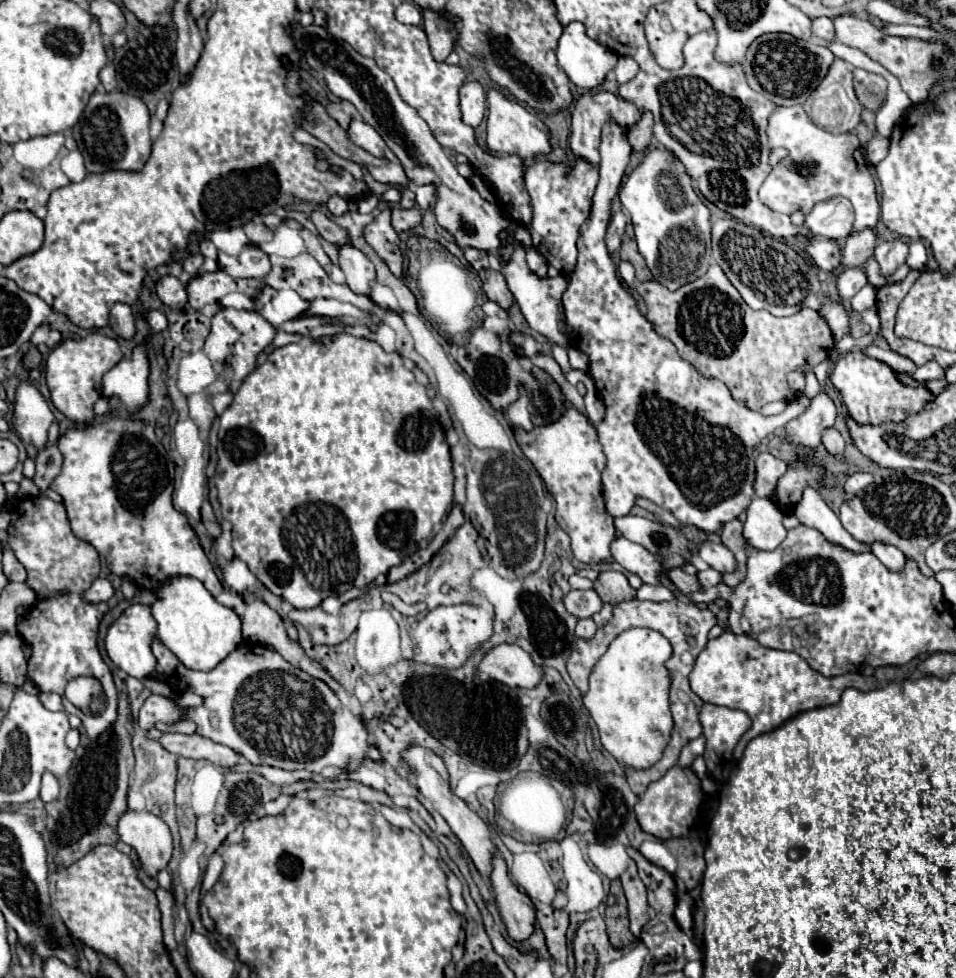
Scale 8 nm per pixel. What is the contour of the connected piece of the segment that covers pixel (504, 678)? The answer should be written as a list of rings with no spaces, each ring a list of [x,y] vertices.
[[[508,643],[490,649],[478,665],[478,671],[508,687],[534,689],[542,679],[532,657],[522,647]]]

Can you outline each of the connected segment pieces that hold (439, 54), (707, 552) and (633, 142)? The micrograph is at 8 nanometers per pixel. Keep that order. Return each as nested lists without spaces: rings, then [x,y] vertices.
[[[424,11],[424,31],[428,35],[428,45],[432,51],[432,57],[436,61],[444,61],[456,43],[456,31],[454,21],[444,17],[442,13]]]
[[[706,541],[700,545],[698,549],[698,555],[716,571],[720,573],[734,573],[738,563],[734,559],[734,555],[722,545],[722,543],[712,543],[712,541]]]
[[[642,113],[640,123],[630,127],[628,143],[632,151],[636,153],[644,153],[648,149],[648,145],[652,143],[652,115],[650,113]]]

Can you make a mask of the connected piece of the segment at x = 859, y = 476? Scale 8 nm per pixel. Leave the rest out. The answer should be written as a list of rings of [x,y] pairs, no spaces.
[[[854,473],[848,477],[844,489],[846,489],[846,493],[858,493],[860,489],[868,487],[872,481],[874,481],[874,477],[870,473]]]

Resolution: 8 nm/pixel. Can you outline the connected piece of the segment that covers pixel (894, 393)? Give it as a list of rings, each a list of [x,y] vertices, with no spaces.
[[[860,349],[850,351],[836,359],[830,381],[840,391],[850,419],[854,419],[858,425],[900,423],[908,415],[920,413],[934,399],[928,387],[908,387],[900,383],[898,375],[886,363],[880,363],[878,359],[864,355],[864,351]]]

